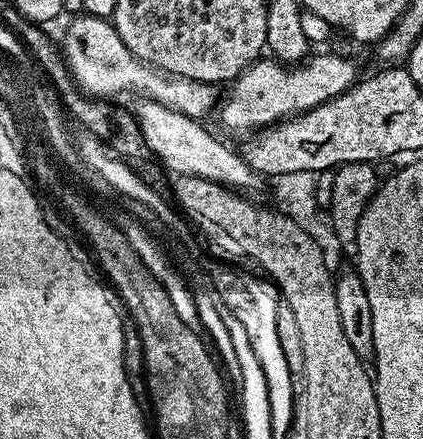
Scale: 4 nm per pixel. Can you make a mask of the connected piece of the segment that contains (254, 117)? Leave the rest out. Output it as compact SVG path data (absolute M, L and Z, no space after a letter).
M313 54L307 62L296 66L272 58L262 58L240 72L237 79L232 81L228 89L229 97L224 97L219 108L221 124L233 132L245 132L244 134L264 130L343 94L354 83L355 76L349 73L348 62L341 60L337 64L333 56Z

